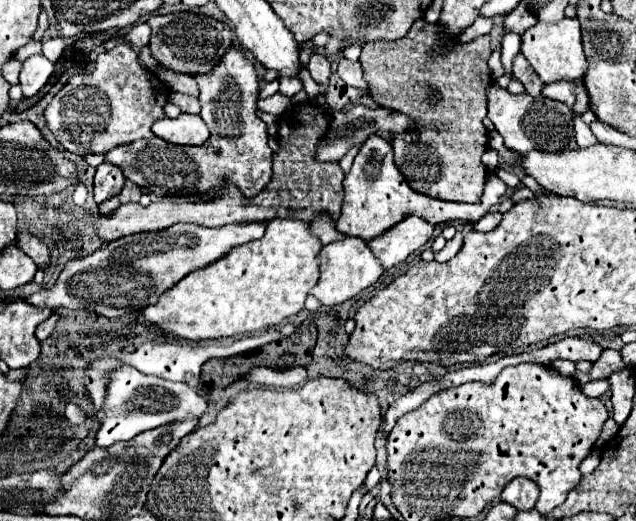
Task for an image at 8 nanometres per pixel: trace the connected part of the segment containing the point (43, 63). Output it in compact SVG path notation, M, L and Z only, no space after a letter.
M42 54L30 56L24 62L24 68L20 72L20 88L22 88L22 94L26 98L34 96L48 82L48 78L52 76L52 72L54 72L54 64L48 58L44 58Z

